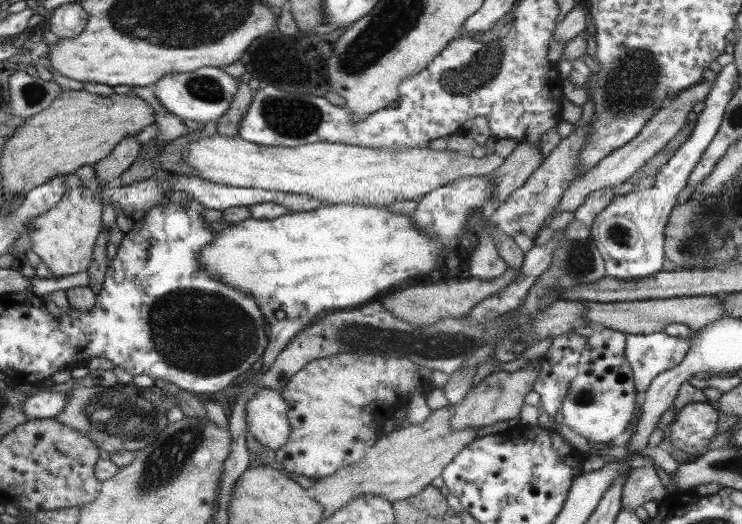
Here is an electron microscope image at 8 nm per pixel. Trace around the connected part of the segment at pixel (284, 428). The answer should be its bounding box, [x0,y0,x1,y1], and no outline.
[246,387,293,451]

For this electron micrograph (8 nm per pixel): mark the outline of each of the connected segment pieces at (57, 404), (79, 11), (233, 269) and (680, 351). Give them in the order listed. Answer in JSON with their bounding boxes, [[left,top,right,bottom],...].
[[24,390,68,419],[48,2,88,40],[197,204,442,373],[625,332,692,395]]

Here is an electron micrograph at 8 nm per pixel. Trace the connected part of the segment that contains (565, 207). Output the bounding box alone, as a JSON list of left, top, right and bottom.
[552,80,716,218]

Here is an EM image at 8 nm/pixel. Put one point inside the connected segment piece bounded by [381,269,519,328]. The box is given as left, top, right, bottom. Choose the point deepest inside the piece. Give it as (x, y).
(421, 307)

